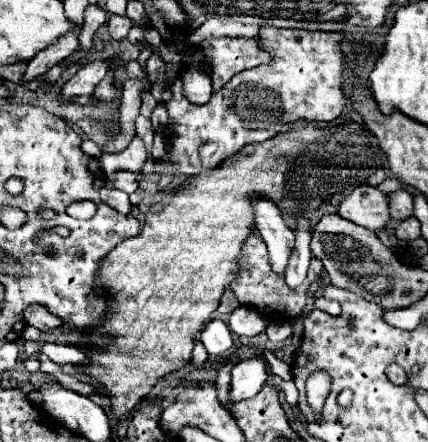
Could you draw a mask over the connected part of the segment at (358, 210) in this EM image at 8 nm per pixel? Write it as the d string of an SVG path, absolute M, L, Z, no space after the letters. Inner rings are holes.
M367 184L355 188L349 196L345 196L337 208L337 214L373 232L379 232L391 220L385 194Z

